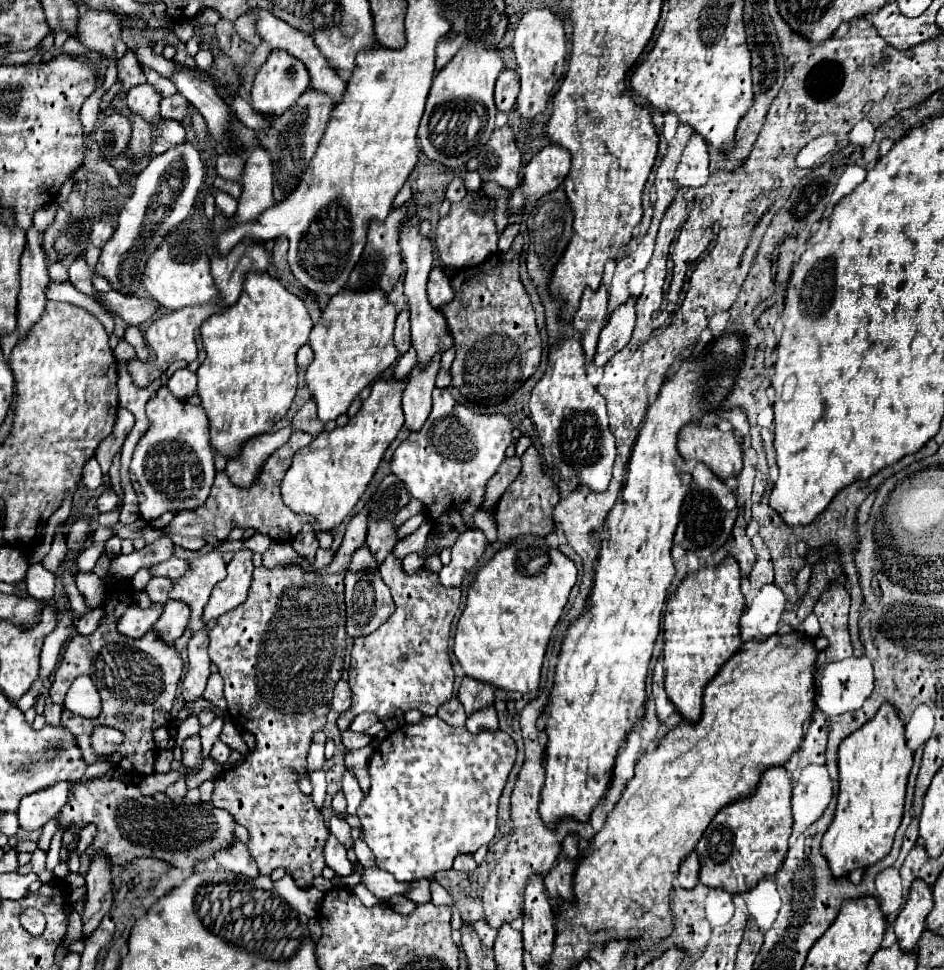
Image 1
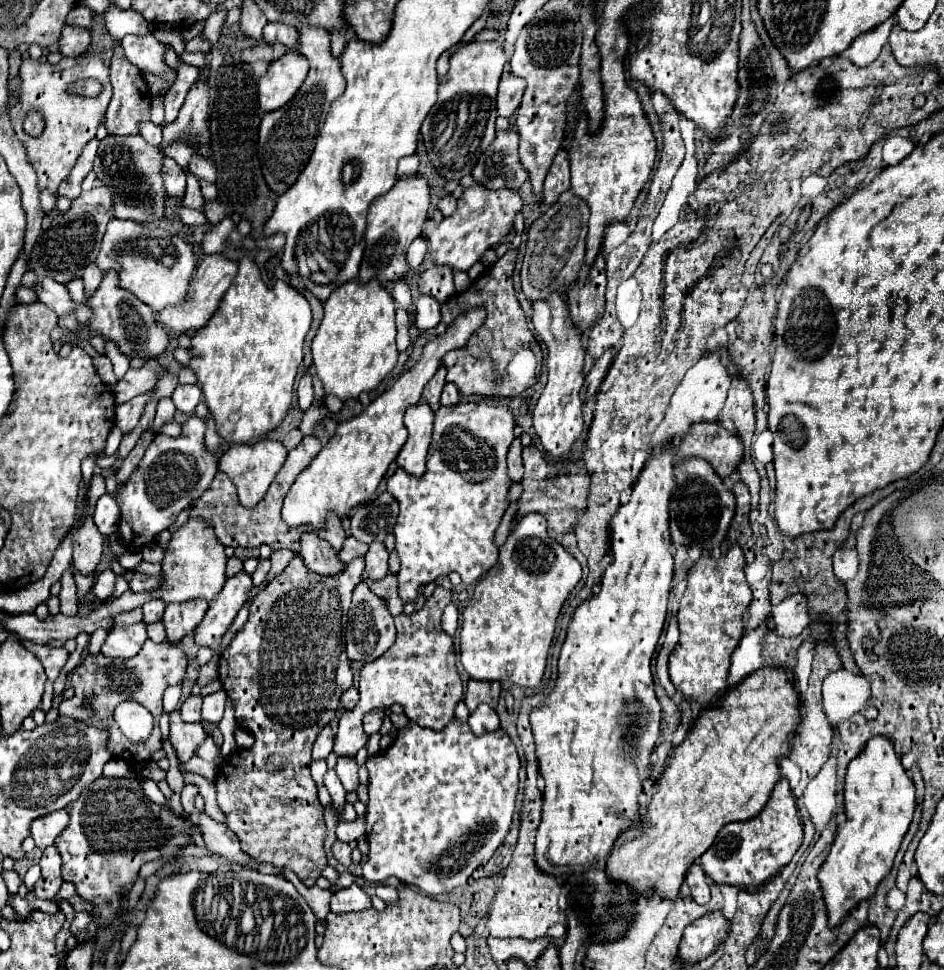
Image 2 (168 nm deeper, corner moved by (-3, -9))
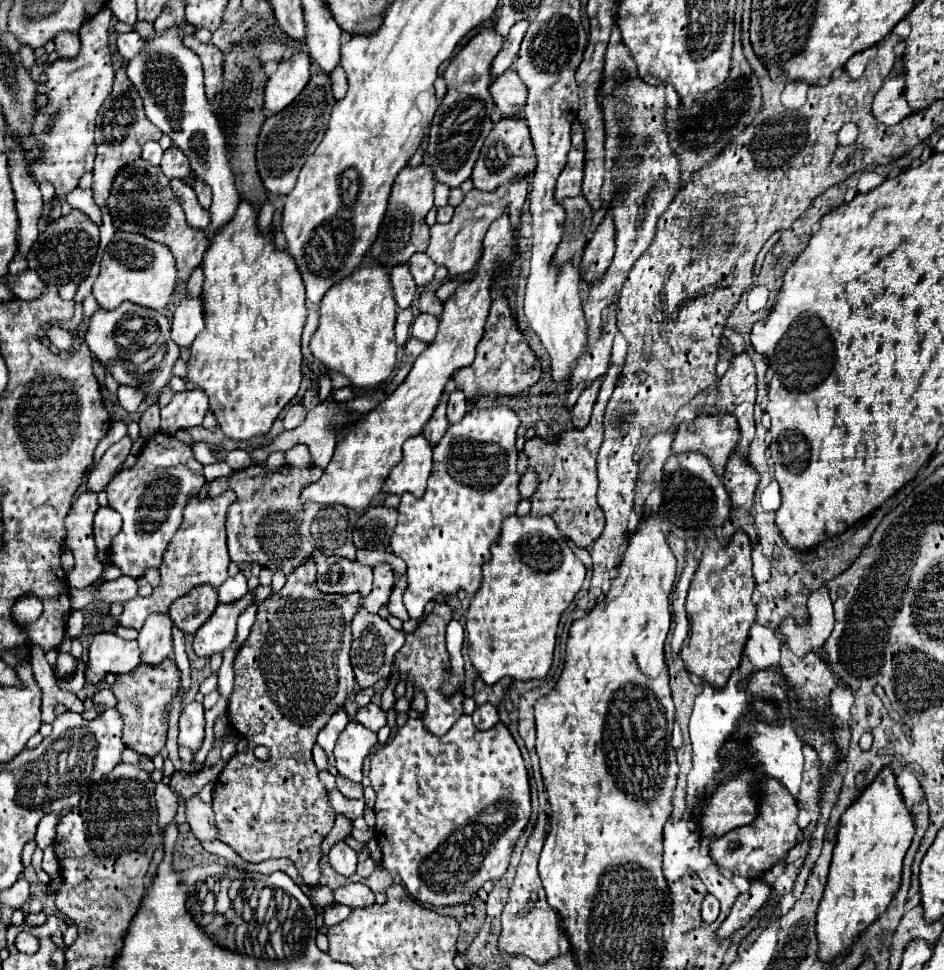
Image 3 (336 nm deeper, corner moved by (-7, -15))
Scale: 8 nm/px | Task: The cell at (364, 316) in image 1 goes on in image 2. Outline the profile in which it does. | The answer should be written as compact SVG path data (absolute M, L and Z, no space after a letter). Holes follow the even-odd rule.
M354 280L332 292L332 298L324 302L324 320L312 340L314 368L326 394L334 394L340 400L358 398L362 392L374 390L396 366L394 314L394 298L384 286L376 286L376 282L360 286L358 280Z

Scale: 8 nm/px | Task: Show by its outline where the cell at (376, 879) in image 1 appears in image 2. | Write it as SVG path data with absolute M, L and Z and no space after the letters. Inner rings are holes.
M358 884L338 890L330 902L332 912L354 912L354 910L360 912L360 910L368 910L370 906L372 906L372 896Z

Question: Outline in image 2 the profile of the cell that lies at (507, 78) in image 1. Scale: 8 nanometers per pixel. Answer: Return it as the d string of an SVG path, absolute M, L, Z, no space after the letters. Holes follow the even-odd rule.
M510 72L502 74L500 88L498 88L498 114L500 116L510 118L518 110L522 94L524 94L524 86L526 86L524 78L518 78Z

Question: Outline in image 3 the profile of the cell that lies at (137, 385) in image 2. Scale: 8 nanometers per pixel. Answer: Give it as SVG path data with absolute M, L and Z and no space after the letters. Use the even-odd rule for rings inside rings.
M240 200L238 204L238 210L236 214L232 216L232 220L228 224L224 224L224 228L220 228L206 252L204 252L204 258L202 258L202 268L204 268L204 284L202 284L202 302L204 302L204 320L206 320L206 328L204 332L200 332L200 336L194 340L192 348L190 348L190 360L188 360L188 378L200 386L208 398L210 398L210 410L214 412L214 416L218 418L218 424L222 428L222 432L232 438L232 440L248 440L252 436L258 436L258 434L266 434L272 426L272 422L276 420L276 416L280 414L280 410L296 396L298 388L300 388L300 382L302 382L302 352L300 352L300 336L302 336L302 330L304 330L304 324L306 324L306 294L304 294L304 282L302 282L302 276L300 276L300 270L294 262L294 258L286 252L286 250L276 250L274 246L274 238L272 234L264 234L258 230L258 210L254 208L252 202L248 200Z

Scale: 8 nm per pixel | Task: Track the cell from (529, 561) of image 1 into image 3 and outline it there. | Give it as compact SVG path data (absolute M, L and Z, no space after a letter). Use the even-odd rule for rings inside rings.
M508 516L490 552L492 558L482 566L480 592L466 614L468 656L486 684L504 676L544 678L552 666L560 616L582 588L586 568L550 516Z

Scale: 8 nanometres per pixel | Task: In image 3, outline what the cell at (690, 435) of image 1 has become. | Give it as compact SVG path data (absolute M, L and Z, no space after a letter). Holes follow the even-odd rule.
M728 412L714 414L698 414L692 422L682 422L676 428L672 452L700 452L714 466L716 474L722 478L726 462L736 448L738 428L736 418Z

